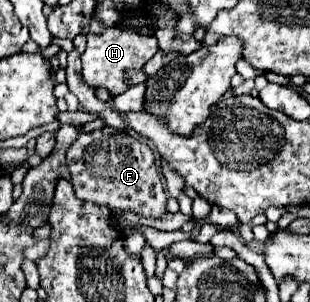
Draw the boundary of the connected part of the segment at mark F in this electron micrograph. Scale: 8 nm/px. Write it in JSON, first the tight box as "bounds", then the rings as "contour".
{"bounds":[69,127,167,219],"contour":[[[103,127],[81,133],[69,147],[69,171],[77,199],[149,219],[161,219],[167,213],[167,193],[155,165],[153,149],[127,131]]]}

